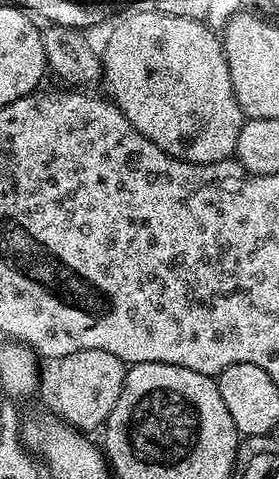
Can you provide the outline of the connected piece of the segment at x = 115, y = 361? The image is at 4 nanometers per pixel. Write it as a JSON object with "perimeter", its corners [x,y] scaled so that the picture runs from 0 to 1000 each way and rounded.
{"perimeter":[[[308,727],[294,735],[251,735],[251,743],[222,743],[183,758],[165,772],[165,806],[186,829],[186,848],[204,856],[211,875],[290,902],[355,900],[387,879],[394,860],[409,860],[409,843],[423,843],[423,827],[437,827],[437,802],[459,783],[459,764],[398,735],[366,735],[366,727]]]}

